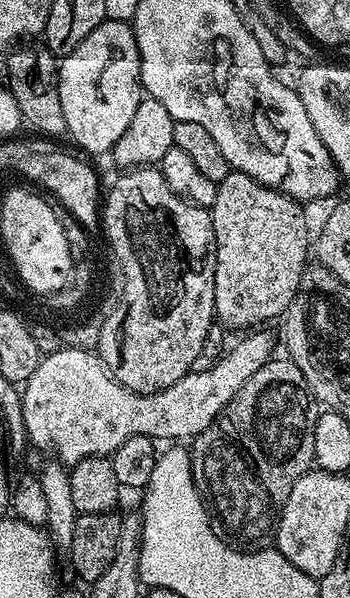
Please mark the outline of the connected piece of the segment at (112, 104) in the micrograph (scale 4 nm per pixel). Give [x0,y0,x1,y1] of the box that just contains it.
[58,19,144,153]

